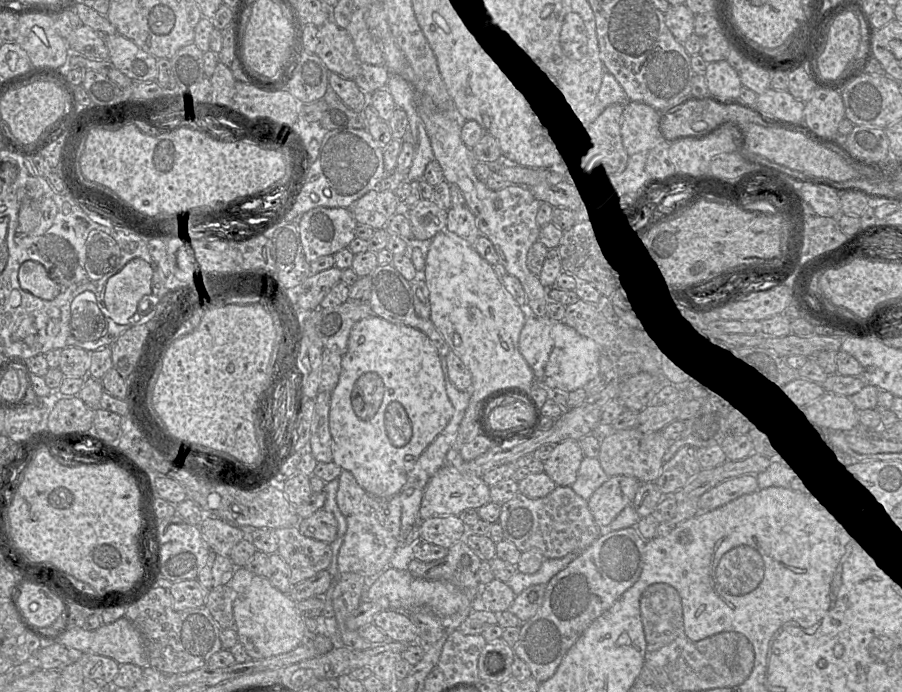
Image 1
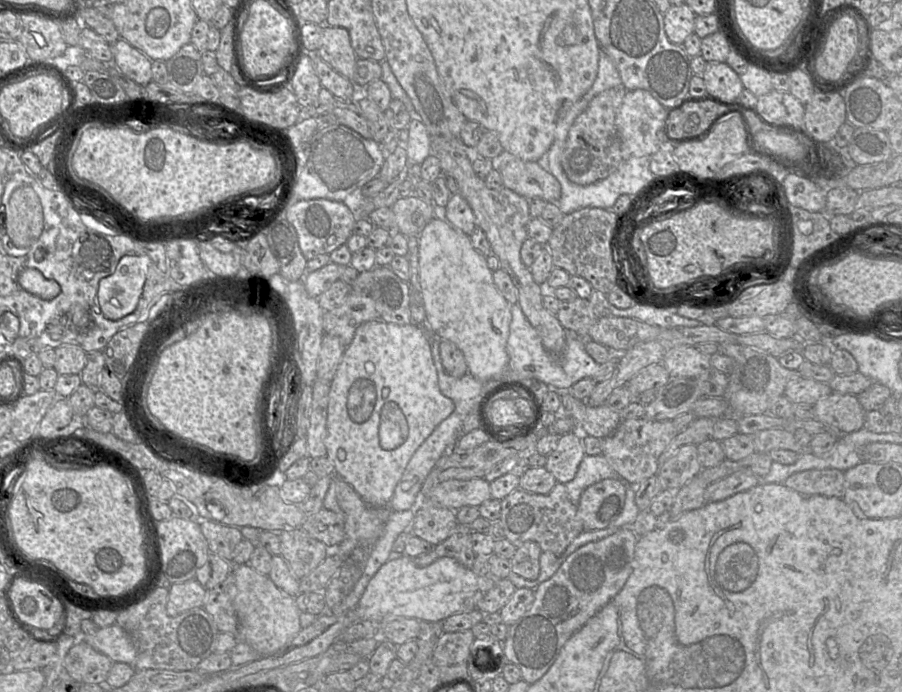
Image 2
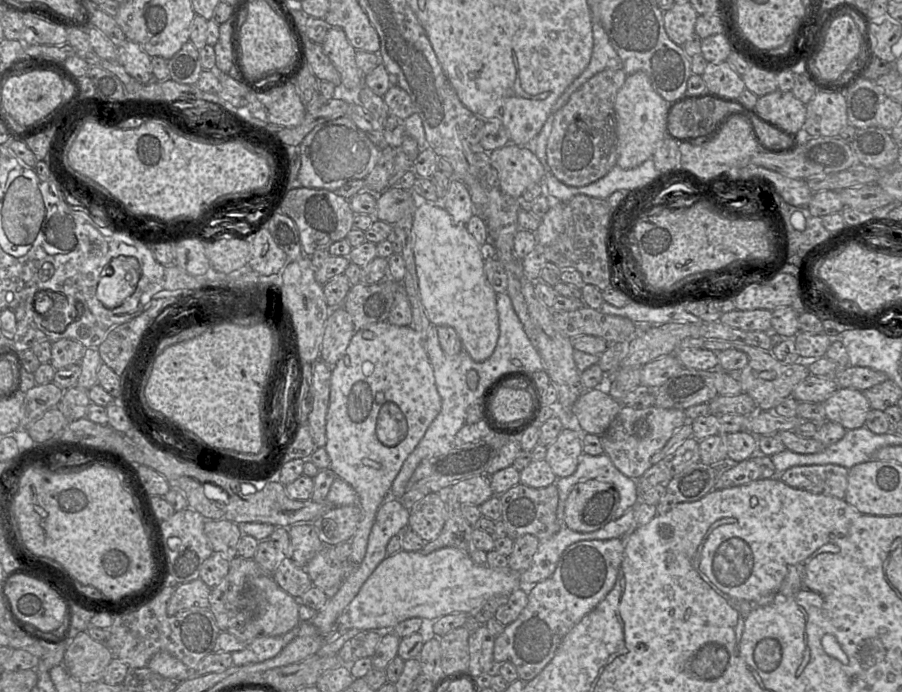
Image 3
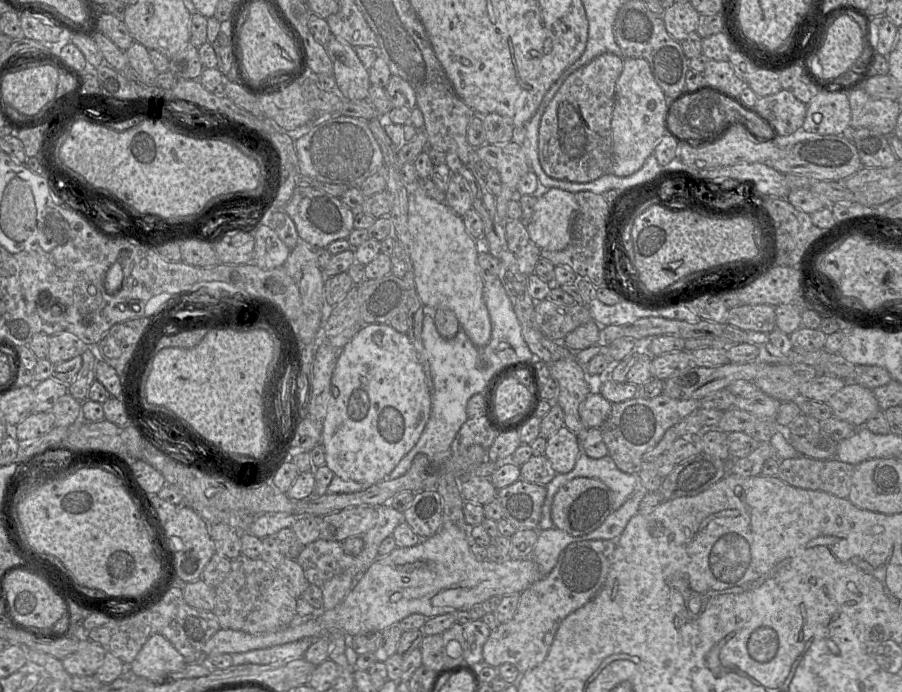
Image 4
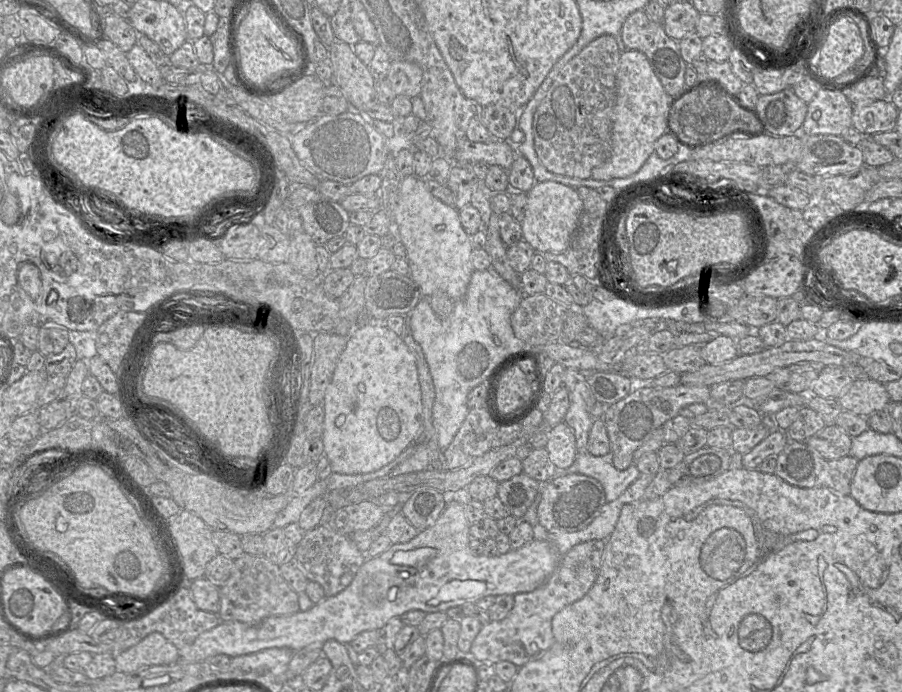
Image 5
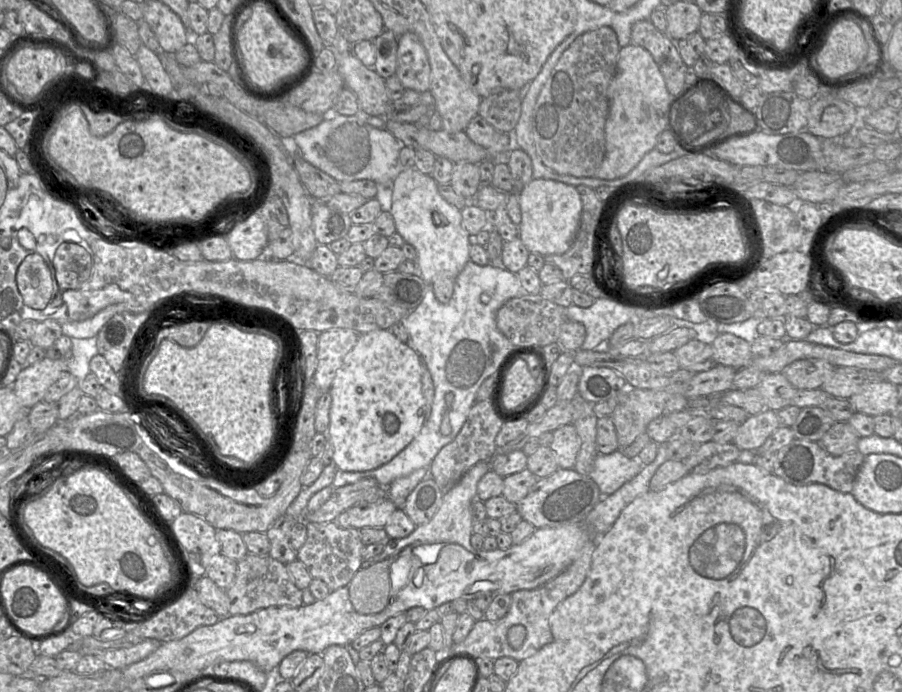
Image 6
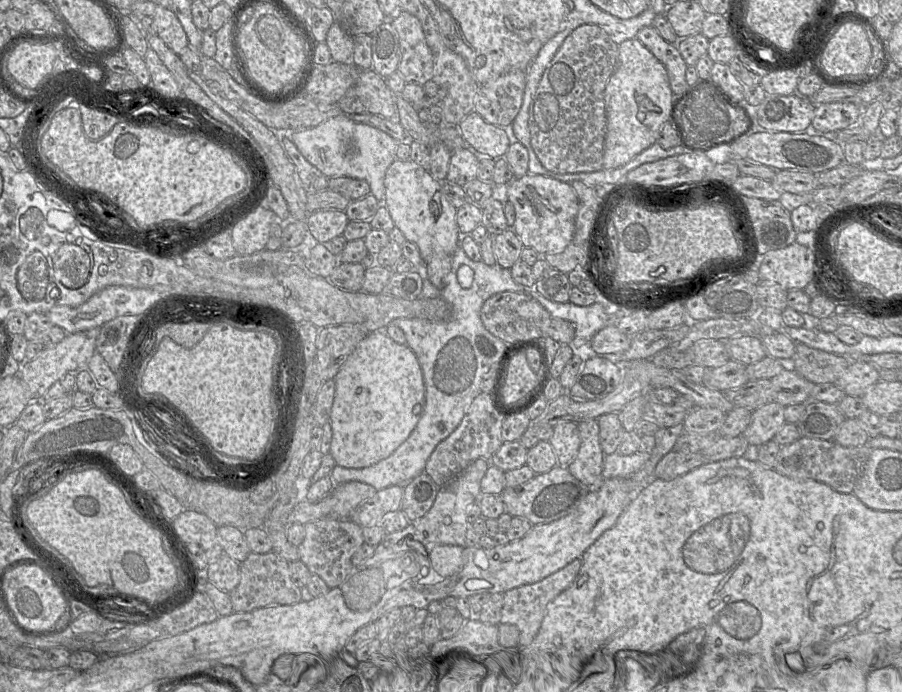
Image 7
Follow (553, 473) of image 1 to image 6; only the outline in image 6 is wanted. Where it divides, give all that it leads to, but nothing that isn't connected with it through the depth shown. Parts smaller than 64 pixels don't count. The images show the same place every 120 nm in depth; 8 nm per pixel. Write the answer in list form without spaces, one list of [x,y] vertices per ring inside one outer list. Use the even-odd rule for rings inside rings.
[[[572,424],[555,429],[549,447],[552,449],[559,468],[573,469],[581,448],[581,439]]]

